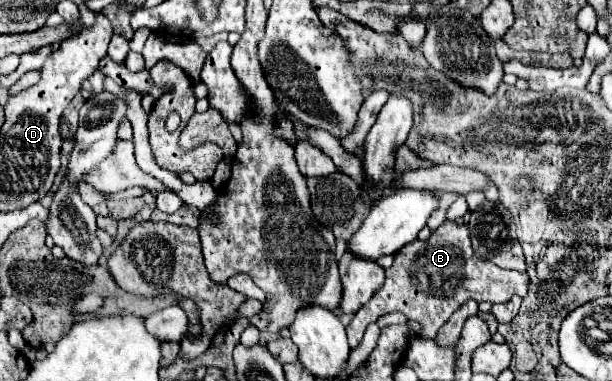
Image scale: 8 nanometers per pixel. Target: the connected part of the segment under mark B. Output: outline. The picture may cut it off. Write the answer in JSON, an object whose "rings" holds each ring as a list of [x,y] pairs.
{"rings":[[[445,221],[427,241],[417,239],[415,243],[403,245],[393,259],[393,265],[385,269],[385,285],[365,303],[347,325],[347,337],[351,349],[355,349],[369,323],[375,323],[381,315],[391,311],[399,311],[407,315],[411,321],[421,325],[421,337],[433,339],[443,323],[467,301],[473,299],[477,303],[505,303],[513,295],[525,297],[529,291],[529,275],[521,271],[507,271],[497,267],[491,261],[479,261],[471,249],[469,229],[465,225],[457,225],[453,221]]]}

